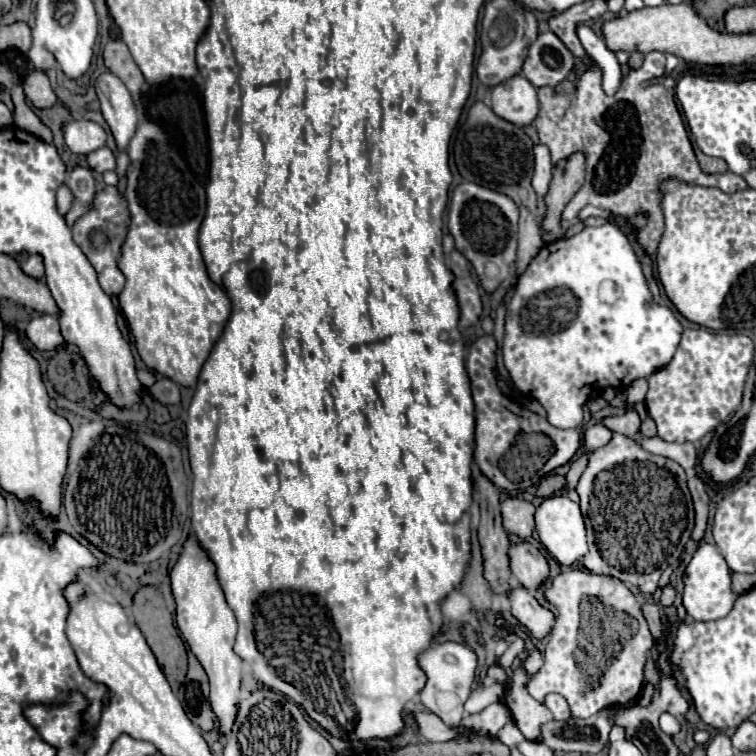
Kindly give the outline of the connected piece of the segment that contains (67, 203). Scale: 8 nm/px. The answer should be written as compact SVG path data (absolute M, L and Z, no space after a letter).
M63 184L57 190L57 208L61 208L61 210L69 210L71 208L71 192L69 192L67 184Z

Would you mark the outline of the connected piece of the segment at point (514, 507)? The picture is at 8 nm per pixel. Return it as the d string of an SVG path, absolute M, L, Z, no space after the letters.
M507 498L501 504L503 528L519 538L529 538L535 532L535 506L527 500Z

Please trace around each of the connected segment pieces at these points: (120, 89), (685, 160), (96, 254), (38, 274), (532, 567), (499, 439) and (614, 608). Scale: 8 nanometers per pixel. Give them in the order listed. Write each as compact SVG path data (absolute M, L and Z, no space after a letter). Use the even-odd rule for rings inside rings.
M101 74L95 88L101 102L101 114L109 124L115 144L121 152L127 148L139 122L131 94L115 74Z
M591 68L579 78L575 94L555 94L551 88L539 88L539 106L535 128L541 144L551 150L553 162L559 162L575 152L585 154L587 178L581 190L565 206L563 220L575 220L587 204L607 208L625 218L645 214L647 232L637 232L637 240L651 256L655 254L665 230L663 212L659 206L661 180L673 176L687 184L713 186L723 192L747 188L747 182L731 172L705 174L701 170L673 92L667 90L665 102L665 90L661 84L633 86L629 74L617 94L609 98L601 90L599 68ZM571 96L575 100L571 100Z
M107 186L105 190L95 194L95 200L93 200L89 212L85 212L81 218L77 218L71 228L73 240L77 242L81 252L87 256L87 260L95 268L99 284L101 284L103 292L109 296L117 296L125 286L125 276L117 268L117 256L119 256L119 248L125 240L127 222L129 222L129 212L127 212L125 198L117 192L115 186Z
M29 256L25 264L21 264L21 270L27 274L27 276L33 276L35 280L41 280L43 278L43 262L39 256Z
M529 542L509 546L509 568L525 588L539 588L549 576L549 564L545 556Z
M485 334L475 340L467 356L471 394L475 406L475 462L481 472L501 490L525 490L537 486L555 468L573 460L579 448L577 430L553 428L547 418L515 404L497 384L497 342Z
M577 568L555 576L545 588L545 600L557 608L557 618L551 630L551 638L543 652L545 664L531 678L527 686L529 694L541 702L549 692L561 694L571 708L571 718L589 718L611 706L625 708L625 706L637 704L637 698L645 682L643 672L647 664L647 652L655 646L655 640L643 616L641 602L625 586L625 582L611 576L593 574L585 568Z

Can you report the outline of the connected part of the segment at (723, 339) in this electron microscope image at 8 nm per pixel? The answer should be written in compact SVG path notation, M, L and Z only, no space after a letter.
M687 328L683 332L681 344L673 356L673 360L651 374L649 392L645 398L649 416L657 422L657 434L665 442L699 442L707 432L717 428L731 412L737 410L737 404L743 400L743 388L749 372L749 364L753 362L755 346L751 338L739 334L715 334L705 328Z

